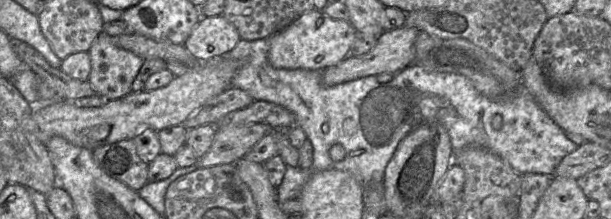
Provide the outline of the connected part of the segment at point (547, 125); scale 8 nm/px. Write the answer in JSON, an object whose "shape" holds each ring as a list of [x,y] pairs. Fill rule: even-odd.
{"shape":[[[269,38],[253,41],[240,39],[227,56],[240,62],[240,68],[232,80],[232,87],[245,91],[254,101],[270,102],[289,110],[294,115],[295,125],[304,131],[306,138],[311,142],[311,168],[302,169],[286,165],[283,180],[276,188],[278,203],[299,199],[304,185],[313,173],[330,169],[351,173],[362,186],[383,183],[385,167],[398,144],[414,129],[428,123],[439,123],[446,128],[453,154],[468,146],[482,147],[506,161],[521,175],[539,173],[553,176],[561,160],[578,147],[522,85],[499,98],[489,98],[479,93],[463,75],[431,72],[417,64],[411,64],[386,83],[378,82],[376,76],[367,76],[328,87],[323,84],[322,71],[274,68],[268,61],[268,51]],[[335,144],[340,144],[345,151],[341,161],[333,161],[329,156],[329,150]]]}

